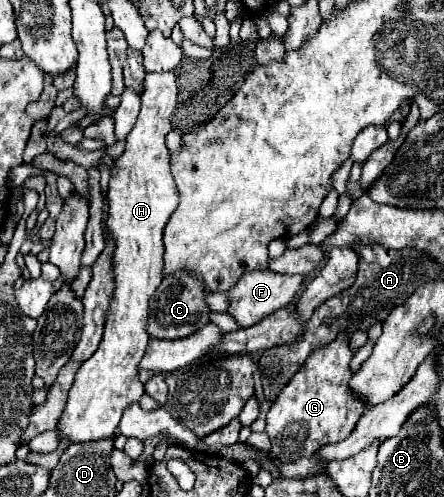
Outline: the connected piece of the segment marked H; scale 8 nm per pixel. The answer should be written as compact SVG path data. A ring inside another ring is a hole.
M168 70L168 72L160 72L160 74L158 74L158 72L146 74L146 78L144 78L144 94L142 94L142 110L140 110L140 114L138 114L138 120L136 120L134 130L126 136L126 150L124 150L124 154L116 160L116 166L114 166L114 170L112 170L110 190L108 190L108 214L106 214L104 224L106 224L108 236L114 240L114 252L112 252L114 294L112 294L112 300L110 300L110 306L108 306L108 312L106 312L104 336L102 336L102 342L100 342L98 350L78 368L76 380L74 380L70 392L68 392L68 402L66 402L64 414L62 414L62 418L58 420L58 426L56 426L58 432L60 432L60 436L68 436L70 442L90 442L90 440L110 438L110 436L114 434L114 430L116 430L116 426L118 426L118 422L120 422L120 418L122 418L122 410L124 410L130 402L140 400L140 396L144 394L144 384L142 384L140 378L138 378L138 364L140 364L140 360L142 360L142 356L144 356L144 352L146 352L146 348L148 348L148 342L150 342L150 334L146 332L146 328L148 328L148 302L150 302L150 296L156 292L156 288L158 288L160 282L162 282L162 268L164 268L164 260L162 260L162 256L164 256L162 234L164 234L166 222L170 220L170 214L172 214L172 212L176 210L176 206L178 206L178 188L176 188L174 178L172 178L172 172L170 172L170 150L166 148L166 142L164 142L166 134L172 130L170 118L172 118L172 114L174 114L174 110L176 110L176 104L178 104L178 72L176 72L176 70Z

